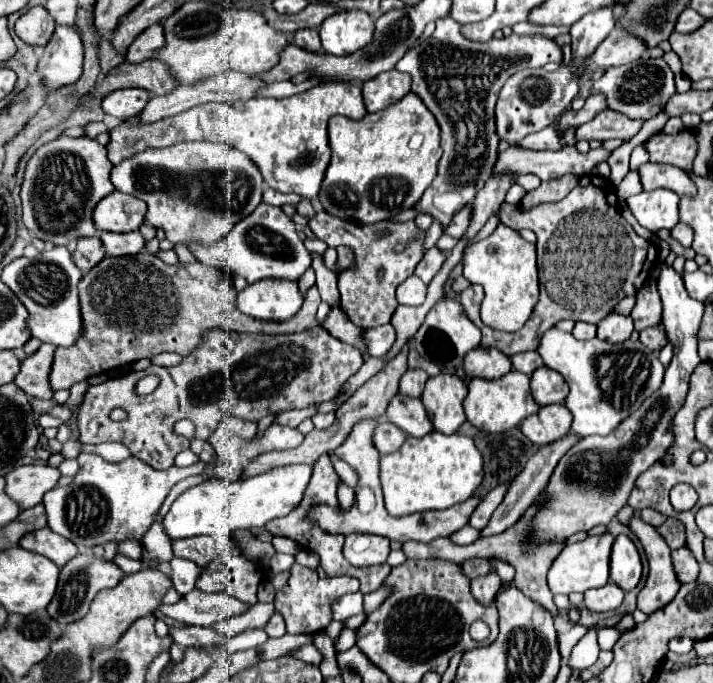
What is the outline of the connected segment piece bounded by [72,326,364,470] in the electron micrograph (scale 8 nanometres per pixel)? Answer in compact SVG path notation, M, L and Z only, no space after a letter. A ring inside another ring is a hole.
M322 326L304 330L304 332L298 332L298 334L278 334L278 336L212 330L212 332L204 334L204 340L200 340L200 344L188 356L184 356L184 360L178 366L172 366L172 368L150 366L142 372L132 372L128 376L106 380L102 384L90 386L86 390L82 402L72 412L76 414L82 444L120 442L132 452L132 456L144 460L146 464L150 464L156 470L166 470L174 464L174 456L178 452L190 448L188 438L182 438L182 436L174 434L174 422L176 420L180 420L180 418L192 420L196 424L196 438L208 440L214 434L214 430L220 426L222 418L228 416L228 414L234 414L240 420L258 422L264 416L280 412L280 410L308 408L312 404L322 404L322 402L328 402L328 400L334 400L338 396L338 390L342 388L342 384L352 374L358 372L362 362L364 362L362 354L356 348L336 340ZM308 370L314 370L312 376L306 378L306 380L300 378L300 374L308 372ZM148 374L156 374L160 378L158 388L148 396L136 396L134 394L134 384L140 378L148 376ZM114 408L126 410L128 418L122 420L122 422L110 420L110 412Z

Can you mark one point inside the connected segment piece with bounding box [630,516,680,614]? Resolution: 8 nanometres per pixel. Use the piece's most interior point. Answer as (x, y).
(661, 586)

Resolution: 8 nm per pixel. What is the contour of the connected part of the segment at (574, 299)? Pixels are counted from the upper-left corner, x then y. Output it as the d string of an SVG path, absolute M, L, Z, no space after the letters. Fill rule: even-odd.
M590 174L590 178L586 180L586 176L580 178L582 186L576 186L574 190L570 190L570 194L554 204L538 204L534 208L530 208L528 212L518 210L516 204L502 204L498 216L504 224L508 224L514 230L522 230L522 228L530 228L536 236L538 236L538 270L540 270L540 302L536 304L530 320L522 326L522 330L514 332L514 334L504 334L498 330L488 328L482 320L480 320L480 302L484 298L484 292L480 286L470 284L464 292L456 294L456 302L464 308L466 316L482 330L482 346L484 348L498 348L502 350L506 356L514 356L518 352L526 352L526 350L536 350L540 344L540 336L548 330L554 328L560 320L582 320L582 322L590 322L590 324L598 324L598 320L606 318L614 306L626 298L626 296L634 296L644 282L648 280L656 260L658 260L658 250L652 242L640 238L632 226L620 216L618 212L618 198L616 198L616 188L612 186L612 182L608 178Z

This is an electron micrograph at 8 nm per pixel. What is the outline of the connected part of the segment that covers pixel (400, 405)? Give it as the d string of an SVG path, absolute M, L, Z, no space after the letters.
M396 394L388 404L386 420L396 424L398 428L402 428L408 436L422 438L422 436L434 432L432 422L428 420L426 408L420 398L408 398L408 396Z

